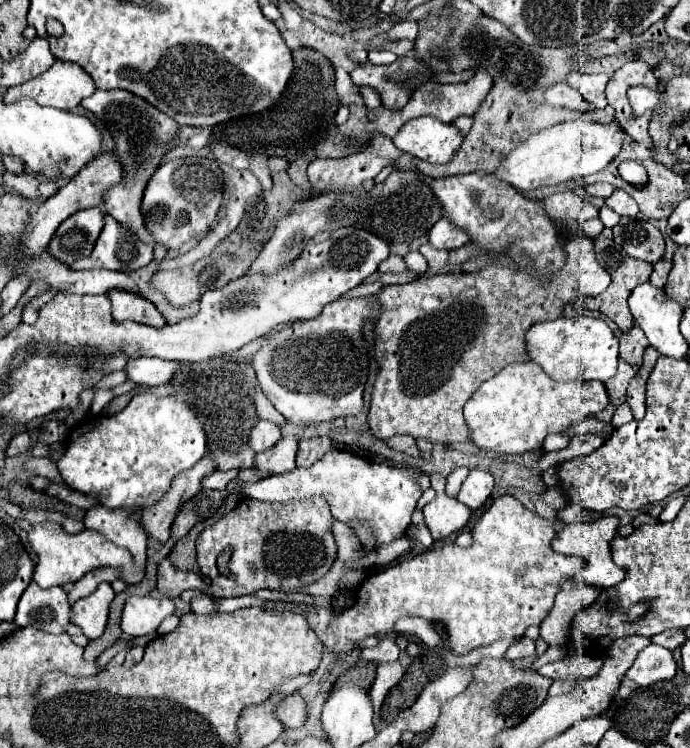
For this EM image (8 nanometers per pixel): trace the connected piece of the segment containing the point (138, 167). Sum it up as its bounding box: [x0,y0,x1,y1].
[81,89,179,245]

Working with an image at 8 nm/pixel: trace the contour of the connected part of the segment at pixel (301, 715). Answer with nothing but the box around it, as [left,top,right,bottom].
[275,693,307,729]

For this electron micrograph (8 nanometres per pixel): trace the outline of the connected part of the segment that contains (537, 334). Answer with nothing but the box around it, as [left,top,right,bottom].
[525,317,619,383]

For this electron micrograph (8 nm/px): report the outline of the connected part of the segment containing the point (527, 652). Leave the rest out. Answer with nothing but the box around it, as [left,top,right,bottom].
[505,637,537,661]

